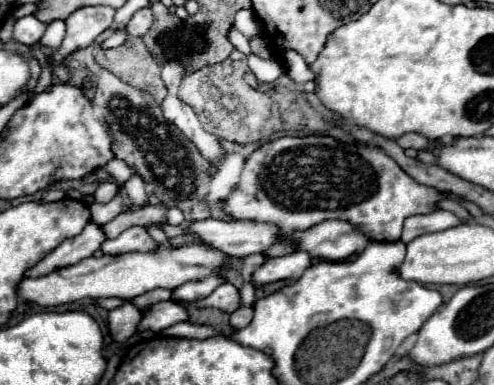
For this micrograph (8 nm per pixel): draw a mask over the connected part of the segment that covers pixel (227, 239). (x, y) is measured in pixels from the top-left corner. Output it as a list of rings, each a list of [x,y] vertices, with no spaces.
[[[207,218],[201,222],[191,222],[185,230],[193,234],[201,242],[209,242],[209,246],[217,246],[217,250],[245,258],[255,252],[267,250],[277,240],[277,228],[271,224],[259,224],[251,220],[215,220]]]

